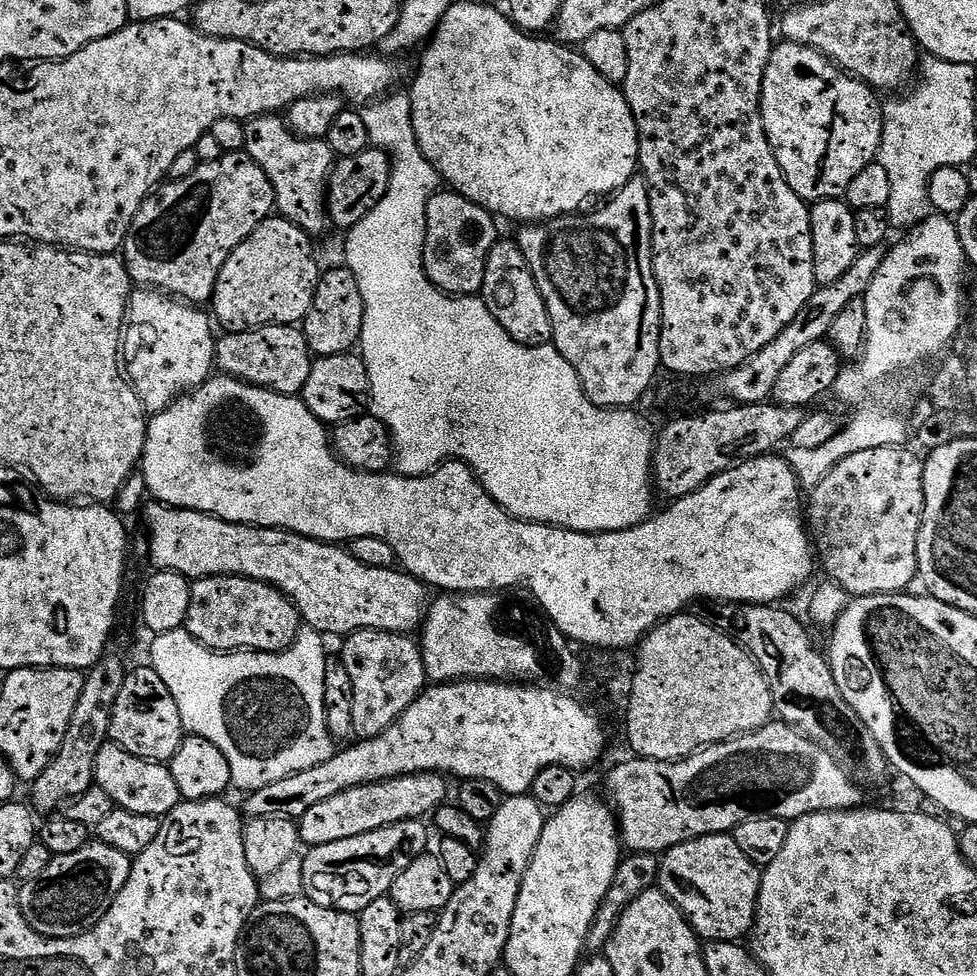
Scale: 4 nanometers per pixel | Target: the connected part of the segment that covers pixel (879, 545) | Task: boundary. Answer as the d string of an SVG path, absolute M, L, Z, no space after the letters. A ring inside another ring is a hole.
M882 446L880 449L863 450L851 454L848 458L842 458L840 462L821 480L815 489L810 492L806 500L806 527L811 539L818 564L824 567L824 572L831 583L843 588L849 597L857 596L890 596L903 593L912 584L912 579L917 579L916 571L916 547L918 546L918 534L920 523L924 517L924 460L916 457L908 446L890 447Z

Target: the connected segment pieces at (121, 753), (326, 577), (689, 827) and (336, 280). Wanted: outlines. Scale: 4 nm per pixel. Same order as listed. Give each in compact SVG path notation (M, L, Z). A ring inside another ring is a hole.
M111 742L98 750L94 784L95 787L106 790L106 794L110 794L115 807L125 808L134 814L163 818L182 802L178 782L174 782L174 774L167 763L143 760Z
M152 500L147 501L147 503L148 504L144 508L144 518L149 532L147 532L147 535L150 539L147 555L150 559L152 558L153 565L151 567L157 571L181 572L183 576L187 576L189 581L192 582L198 581L204 576L241 576L242 578L250 578L251 580L262 582L263 584L269 584L271 588L279 590L279 592L300 611L300 619L307 627L309 624L310 627L317 628L320 632L329 632L332 636L340 636L339 638L347 638L351 636L352 633L361 632L362 630L412 634L423 625L424 617L428 614L428 609L430 607L429 589L421 584L415 576L409 576L407 572L397 570L396 568L375 568L374 566L366 566L362 562L358 562L358 558L354 558L347 547L330 544L323 540L311 540L309 536L299 536L297 532L287 532L285 528L254 528L250 524L231 524L225 520L217 520L215 516L207 515L205 512L170 508L157 505L156 502Z
M777 723L776 736L764 736L759 731L748 732L744 735L732 737L731 740L724 740L708 747L699 749L691 756L683 760L646 760L643 758L631 758L625 764L620 764L608 776L608 788L612 791L611 803L618 817L618 827L622 837L622 844L629 853L647 852L649 854L663 854L669 852L674 846L678 846L687 840L693 840L699 836L715 836L717 834L731 833L739 824L747 820L787 820L789 822L802 818L806 814L815 812L846 812L855 810L865 803L865 794L856 781L850 779L839 768L839 764L822 746L803 736L800 731L790 724Z
M346 266L340 268L332 268L321 275L316 293L314 294L314 302L308 311L308 317L302 322L302 331L304 337L308 339L308 347L317 357L322 356L343 356L351 353L353 349L360 343L360 331L362 330L362 322L364 321L364 303L362 302L362 294L358 290L358 282L354 278L354 274Z

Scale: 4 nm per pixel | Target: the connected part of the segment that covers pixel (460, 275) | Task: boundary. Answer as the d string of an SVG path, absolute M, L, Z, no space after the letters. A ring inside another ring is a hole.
M451 190L428 197L428 221L424 243L424 269L430 282L453 296L475 296L484 287L486 262L496 244L497 221L491 212Z

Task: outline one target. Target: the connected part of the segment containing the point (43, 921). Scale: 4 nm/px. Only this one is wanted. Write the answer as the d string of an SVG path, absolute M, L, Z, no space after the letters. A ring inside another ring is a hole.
M89 842L85 848L74 854L53 856L50 866L42 870L37 880L29 880L18 892L18 911L26 918L28 925L40 936L48 940L65 940L90 931L96 923L110 910L112 903L118 898L122 886L126 886L126 878L130 878L133 857L122 850L114 850L99 842Z

